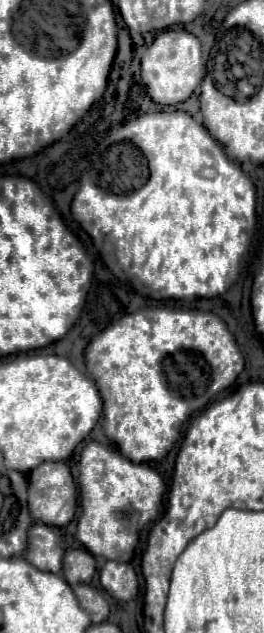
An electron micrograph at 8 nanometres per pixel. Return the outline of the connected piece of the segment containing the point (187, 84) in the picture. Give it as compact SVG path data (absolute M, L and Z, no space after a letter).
M186 29L162 31L154 43L144 51L141 59L140 75L142 83L150 93L152 101L158 105L176 105L186 101L194 89L204 79L204 61L200 51L200 41Z

